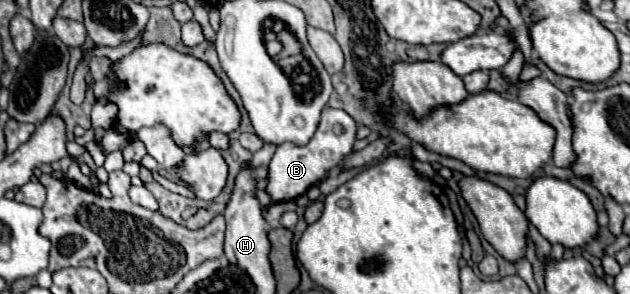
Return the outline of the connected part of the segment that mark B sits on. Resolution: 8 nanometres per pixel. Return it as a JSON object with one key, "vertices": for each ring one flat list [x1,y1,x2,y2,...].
{"vertices":[[323,108,317,132,305,146,299,146,293,142,283,142,277,146,277,150,269,162,267,188,265,188,267,194,271,196,271,200,273,202,295,200,295,198,303,196,313,184,321,182,331,168,339,166,343,162,343,158,347,154,351,154,353,142,355,142,355,132,357,132,357,124,347,112]]}

